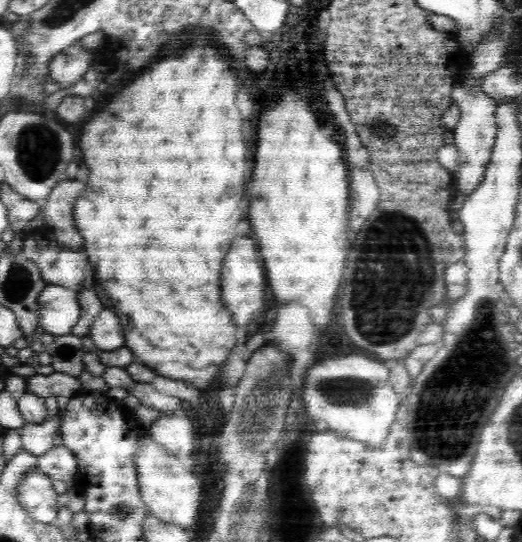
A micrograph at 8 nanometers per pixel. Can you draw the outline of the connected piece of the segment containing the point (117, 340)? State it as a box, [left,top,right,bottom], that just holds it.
[88,311,125,351]

